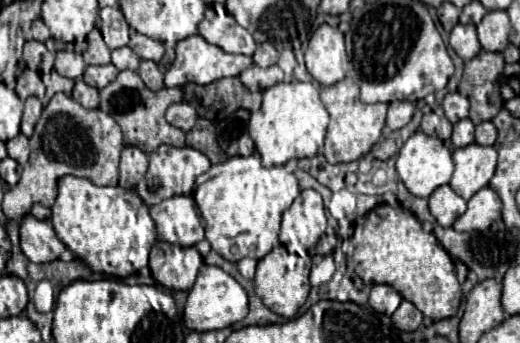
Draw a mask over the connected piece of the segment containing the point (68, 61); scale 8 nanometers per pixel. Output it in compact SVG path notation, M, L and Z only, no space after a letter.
M60 51L60 53L56 53L54 69L56 69L62 77L78 79L78 77L82 77L82 73L84 73L84 69L86 69L86 63L84 63L84 59L82 59L80 53Z

